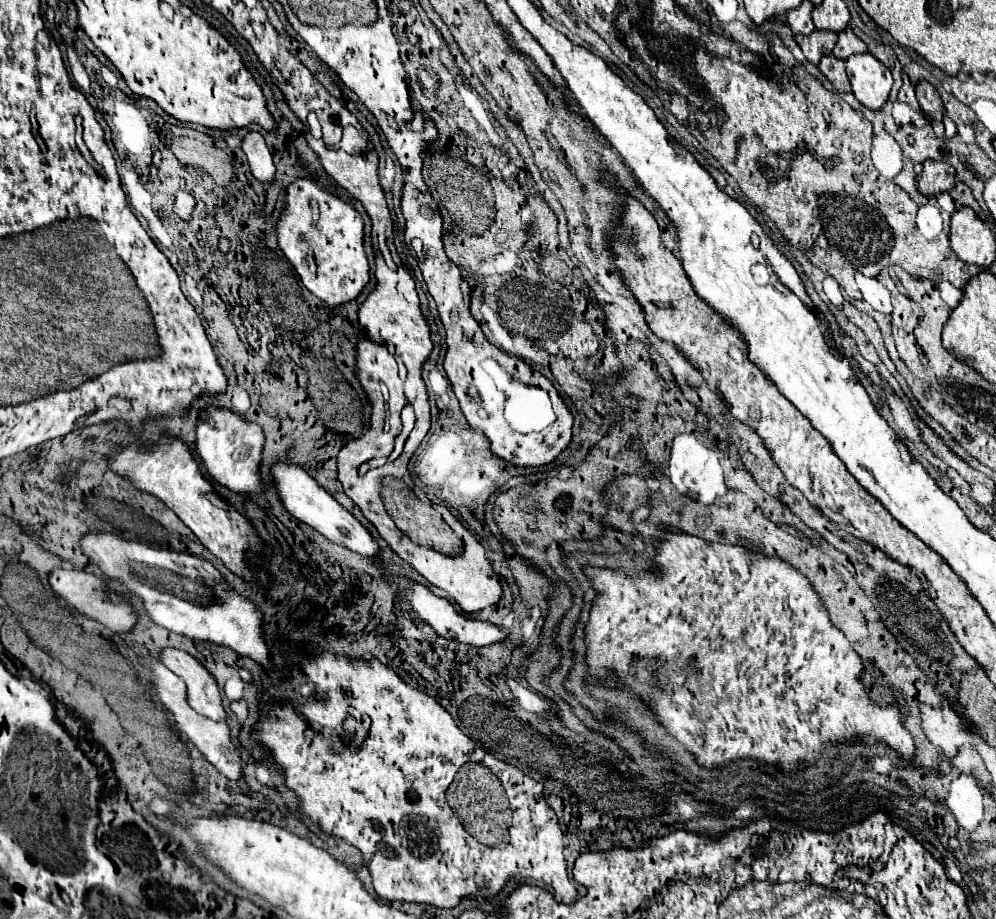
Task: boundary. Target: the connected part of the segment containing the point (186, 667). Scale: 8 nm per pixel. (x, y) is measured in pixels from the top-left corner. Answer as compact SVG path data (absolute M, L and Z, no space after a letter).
M161 649L159 661L181 677L187 685L187 703L201 715L221 721L225 719L225 711L221 707L221 695L211 673L189 653L179 649Z

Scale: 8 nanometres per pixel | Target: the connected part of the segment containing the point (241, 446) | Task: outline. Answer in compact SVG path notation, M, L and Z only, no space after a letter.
M207 409L209 421L197 423L197 453L203 459L209 475L231 489L233 493L261 493L259 461L263 449L263 431L257 423L247 423L241 415L221 409Z

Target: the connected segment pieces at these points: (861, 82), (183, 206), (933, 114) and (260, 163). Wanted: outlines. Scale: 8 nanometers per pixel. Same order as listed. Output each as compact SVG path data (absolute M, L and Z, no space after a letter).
M871 53L851 55L845 61L845 67L857 101L873 111L879 111L887 103L889 91L893 87L891 71Z
M179 191L177 201L175 201L175 213L181 219L189 219L191 211L193 211L193 197L189 193L185 193L185 191Z
M921 81L921 83L915 87L915 91L917 91L917 101L919 101L919 105L921 105L923 115L929 117L929 119L935 119L935 121L943 121L945 107L943 107L943 101L941 101L939 93L935 91L935 87Z
M249 131L243 139L243 153L249 159L249 167L253 171L253 175L263 181L263 183L271 183L273 175L275 175L275 167L271 161L271 153L263 141L263 135L257 131Z

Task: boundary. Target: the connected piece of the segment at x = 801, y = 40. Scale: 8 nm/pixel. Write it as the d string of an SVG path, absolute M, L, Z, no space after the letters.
M813 31L811 35L795 35L795 41L801 47L805 59L813 65L819 65L821 57L833 51L837 43L837 35L831 31Z

